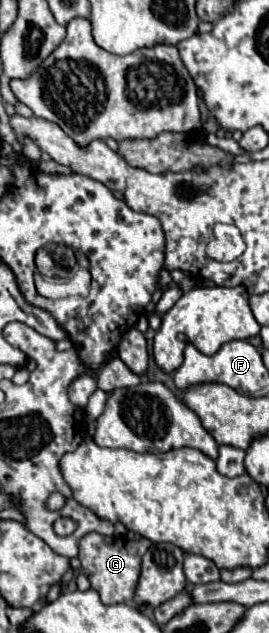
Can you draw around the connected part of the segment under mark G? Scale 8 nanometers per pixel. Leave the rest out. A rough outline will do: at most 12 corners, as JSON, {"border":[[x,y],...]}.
{"border":[[88,533],[78,559],[106,605],[134,599],[150,541]]}

